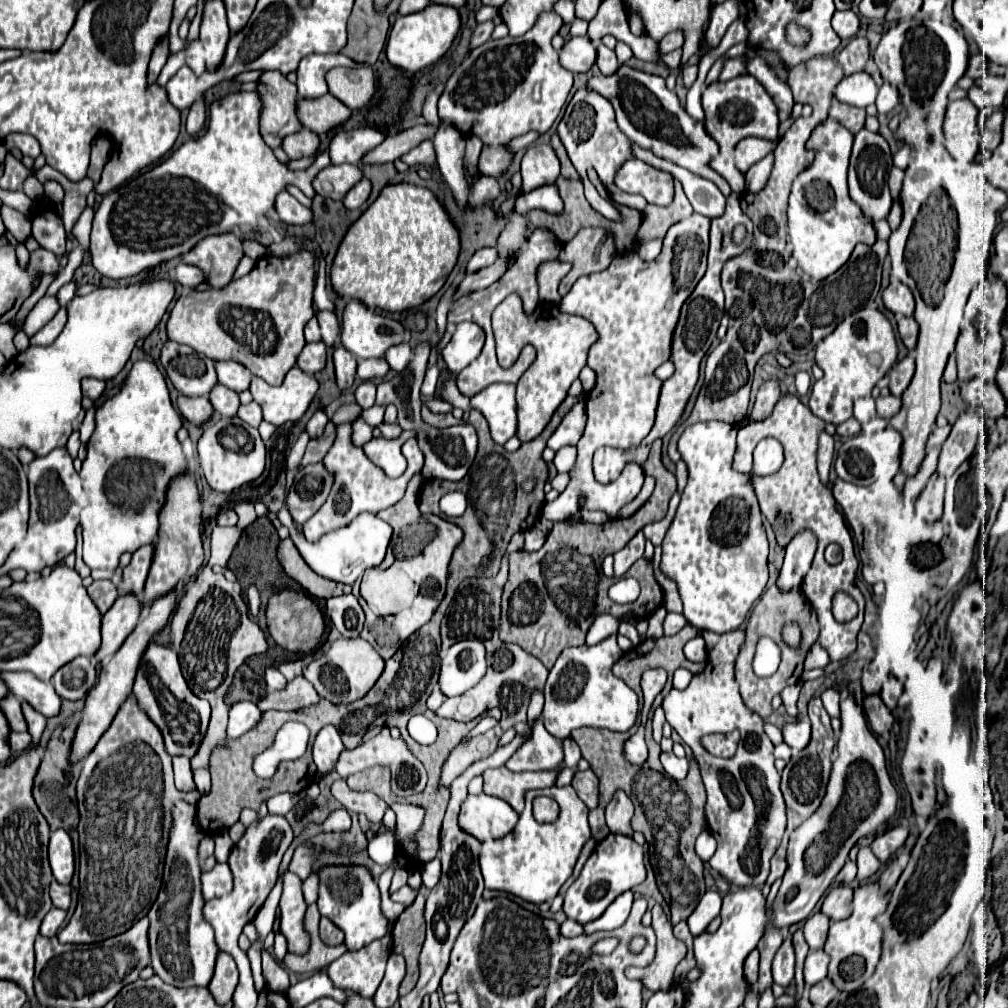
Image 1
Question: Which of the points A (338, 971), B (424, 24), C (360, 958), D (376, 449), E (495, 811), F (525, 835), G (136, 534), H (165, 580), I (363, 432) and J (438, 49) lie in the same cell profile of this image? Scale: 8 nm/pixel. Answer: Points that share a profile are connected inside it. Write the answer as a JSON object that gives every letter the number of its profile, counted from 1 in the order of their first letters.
{"A":1,"B":2,"C":1,"D":3,"E":4,"F":5,"G":6,"H":7,"I":8,"J":2}

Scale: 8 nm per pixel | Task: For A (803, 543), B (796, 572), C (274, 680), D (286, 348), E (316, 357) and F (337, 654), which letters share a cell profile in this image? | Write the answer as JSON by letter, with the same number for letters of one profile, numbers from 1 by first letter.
{"A":1,"B":1,"C":2,"D":3,"E":4,"F":5}

